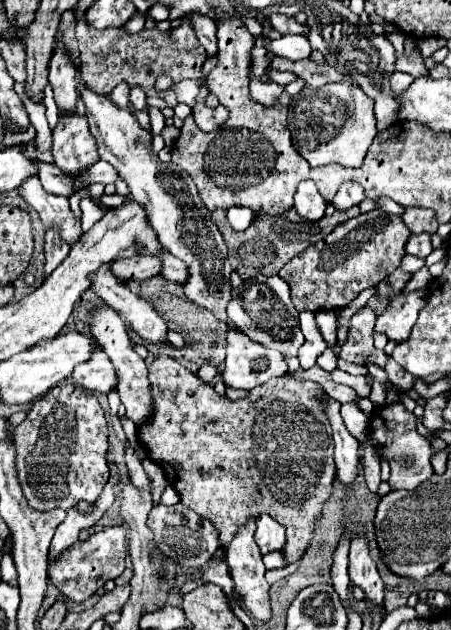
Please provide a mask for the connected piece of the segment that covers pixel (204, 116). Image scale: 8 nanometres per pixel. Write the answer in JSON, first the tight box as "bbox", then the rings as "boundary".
{"bbox":[195,86,227,132],"boundary":[[[203,86],[201,88],[201,92],[199,92],[199,96],[197,96],[197,106],[195,106],[195,122],[197,122],[197,126],[201,128],[201,130],[205,130],[205,132],[211,132],[211,130],[215,130],[215,128],[219,128],[225,120],[227,120],[227,110],[223,108],[223,106],[219,106],[219,108],[209,108],[207,104],[205,104],[205,98],[207,98],[207,88]]]}

